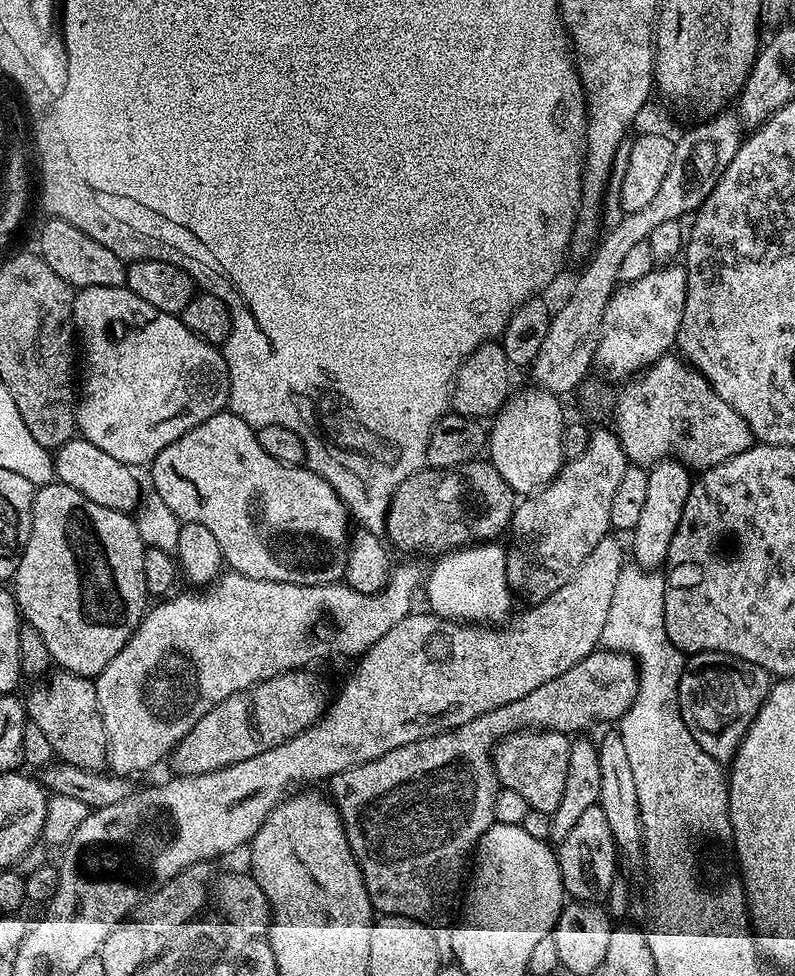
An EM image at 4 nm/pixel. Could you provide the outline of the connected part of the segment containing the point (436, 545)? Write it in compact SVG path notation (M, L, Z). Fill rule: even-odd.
M477 458L466 462L462 466L453 468L429 468L427 466L419 472L410 474L402 486L392 496L388 504L388 517L384 519L386 540L393 549L401 548L404 554L416 554L421 548L424 552L447 554L455 552L457 548L467 548L474 544L495 541L500 535L509 531L512 523L512 512L518 503L517 493L494 470L491 462L484 458Z

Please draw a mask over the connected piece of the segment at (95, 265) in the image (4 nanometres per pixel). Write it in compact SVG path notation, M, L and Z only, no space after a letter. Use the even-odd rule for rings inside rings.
M55 218L45 219L45 224L40 228L40 248L38 255L73 289L89 288L90 286L110 286L122 288L128 283L128 264L114 250L106 250L102 242L94 242L90 234L82 234L78 226L70 226L70 222Z

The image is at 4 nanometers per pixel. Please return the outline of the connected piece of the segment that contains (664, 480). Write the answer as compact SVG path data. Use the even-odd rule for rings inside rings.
M671 458L660 460L648 468L650 487L646 493L646 503L642 515L638 517L638 526L630 533L630 556L643 568L659 569L668 559L670 542L674 542L674 534L678 530L678 522L682 522L682 510L686 510L686 498L690 498L693 473L679 460Z

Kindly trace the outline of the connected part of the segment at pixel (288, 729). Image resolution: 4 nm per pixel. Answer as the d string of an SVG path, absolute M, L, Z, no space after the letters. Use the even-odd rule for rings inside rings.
M308 670L283 672L218 702L214 710L198 718L198 726L190 734L176 743L170 753L171 771L178 776L193 776L222 770L234 766L234 762L246 762L246 758L274 750L274 746L282 746L282 742L302 734L326 711L324 692L310 673Z

